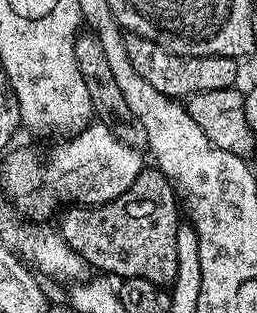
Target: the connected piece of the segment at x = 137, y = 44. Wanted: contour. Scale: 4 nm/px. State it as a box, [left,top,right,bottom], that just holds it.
[126,36,239,100]

